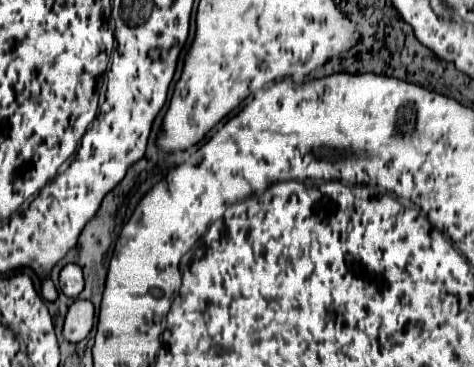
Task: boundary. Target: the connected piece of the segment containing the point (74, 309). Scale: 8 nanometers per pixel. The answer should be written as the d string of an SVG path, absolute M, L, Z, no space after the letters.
M76 300L64 318L64 338L72 344L84 340L94 324L94 306L88 300Z

